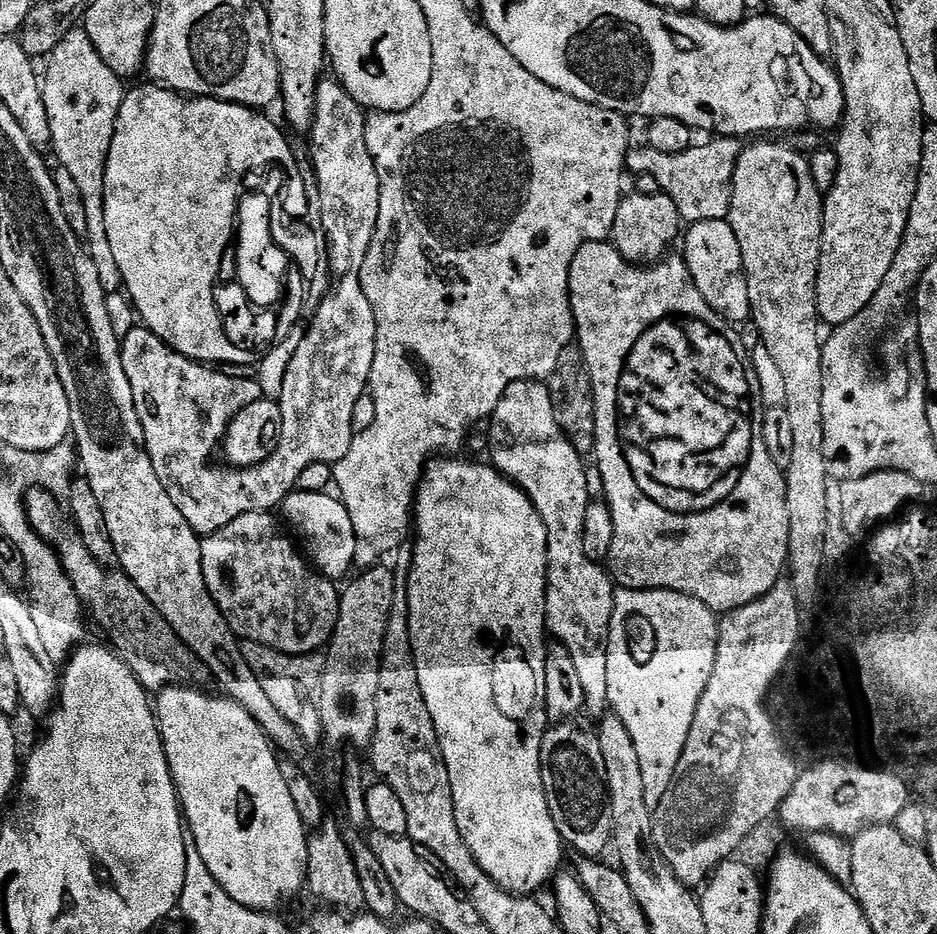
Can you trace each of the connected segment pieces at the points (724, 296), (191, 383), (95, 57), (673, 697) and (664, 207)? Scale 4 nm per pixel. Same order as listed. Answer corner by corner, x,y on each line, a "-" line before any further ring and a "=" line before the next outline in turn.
707,220
691,225
683,233
682,255
688,263
690,274
706,302
725,321
747,321
752,315
750,306
750,294
748,283
744,277
744,263
742,262
742,250
738,246
738,238
734,234
732,225
727,220
=
143,326
130,329
125,336
123,333
119,348
120,368
126,370
126,378
134,394
138,422
142,426
143,450
154,466
154,474
158,474
158,482
162,482
166,494
172,499
174,506
178,506
182,518
186,518
197,536
212,536
242,514
272,512
274,493
270,490
266,470
252,472
249,468
219,468
218,465
212,464
212,455
215,452
217,455
218,445
224,439
229,422
246,406
261,399
262,393
257,381
227,377
219,367
191,360
189,356
183,356
182,353
169,348
163,340
159,340
150,329
=
73,26
69,28
68,33
62,38
62,42
58,42
55,49
53,49
51,55
47,57
46,63
48,63
48,69
42,72
42,91
44,93
45,110
48,115
46,132
52,135
52,148
56,151
56,156
59,167
65,168
73,175
74,182
77,183
78,190
81,191
82,202
85,208
85,229
88,234
88,241
86,240
86,247
90,253
91,263
96,263
96,276
100,279
100,284
108,292
121,291
124,288
124,279
122,274
118,270
118,264
114,262
114,254
110,251
110,240
106,238
106,224
104,222
104,167
108,161
108,151
110,150
110,142
112,141
112,135
116,129
116,119
118,118
118,110
122,106
124,101
124,93
126,91
126,84
121,77
114,74
114,70
110,70
110,66
106,66
106,62
102,62
102,58
98,54
98,50
94,50
94,46
90,42
90,38
85,34
83,27
=
650,588
649,591
652,596
632,596
632,600
624,600
620,608
624,608
624,612
644,612
648,620
652,620
652,612
656,612
656,640
660,640
660,644
656,644
656,656
652,656
652,664
632,664
632,660
616,664
616,660
612,660
612,668
616,668
616,672
612,672
612,698
608,706
622,726
626,726
632,740
646,742
646,750
650,750
650,783
647,787
660,790
675,777
695,711
710,682
716,661
716,647
720,641
720,620
717,613
710,611
693,596
665,588
=
659,190
652,192
636,192
625,195
618,206
618,214
614,218
611,243
632,264
647,266
664,259
669,255
672,243
682,236
682,221
678,214
678,206
674,206
674,198

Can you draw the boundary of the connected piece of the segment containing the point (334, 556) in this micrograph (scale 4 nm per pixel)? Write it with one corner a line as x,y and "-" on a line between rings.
302,488
287,493
283,500
284,516
294,528
297,541
312,566
333,582
343,581
356,558
356,535
344,504
335,495

